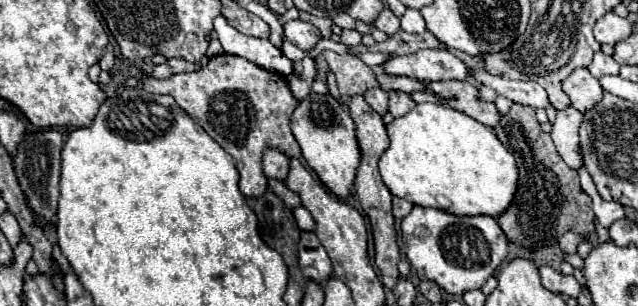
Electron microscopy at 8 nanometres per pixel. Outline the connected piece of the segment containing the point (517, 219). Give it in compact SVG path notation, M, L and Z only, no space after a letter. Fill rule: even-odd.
M512 105L508 115L494 127L496 137L514 155L518 163L518 189L510 207L496 217L506 237L528 249L554 245L558 237L572 231L586 241L594 233L594 211L590 195L580 187L580 177L574 169L562 163L562 157L554 149L550 133L540 129L536 121L536 109L526 105Z

